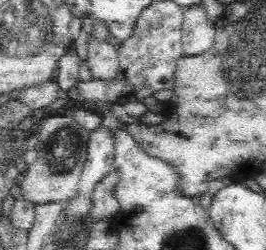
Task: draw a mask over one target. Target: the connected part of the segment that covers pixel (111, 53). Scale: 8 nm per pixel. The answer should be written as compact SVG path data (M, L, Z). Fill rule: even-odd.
M91 39L88 57L91 80L110 82L115 79L120 64L117 47L109 45L106 41Z

